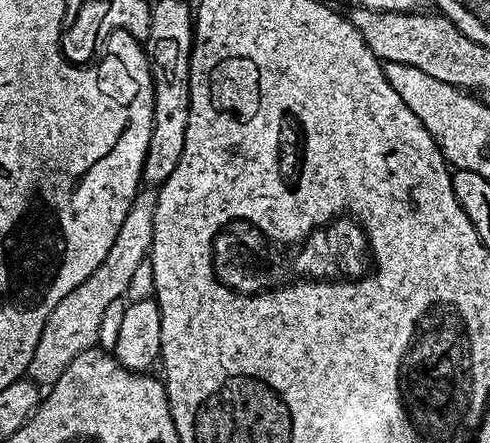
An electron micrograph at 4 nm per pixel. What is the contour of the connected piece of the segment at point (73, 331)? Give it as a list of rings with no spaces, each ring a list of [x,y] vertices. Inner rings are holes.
[[[144,187],[137,191],[115,242],[111,244],[111,249],[99,268],[83,284],[68,293],[46,319],[27,371],[28,377],[36,385],[52,386],[66,371],[71,360],[79,356],[79,353],[96,347],[107,310],[117,298],[120,299],[124,295],[134,271],[139,263],[147,258],[153,243],[156,203],[157,190],[154,187]]]

